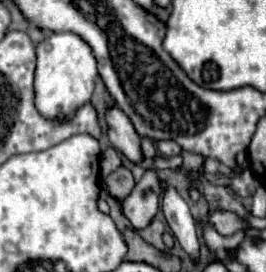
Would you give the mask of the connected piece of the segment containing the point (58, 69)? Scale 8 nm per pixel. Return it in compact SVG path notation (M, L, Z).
M52 33L36 47L36 73L34 73L34 105L44 119L66 121L76 109L86 105L94 93L94 81L98 77L92 49L76 33Z

